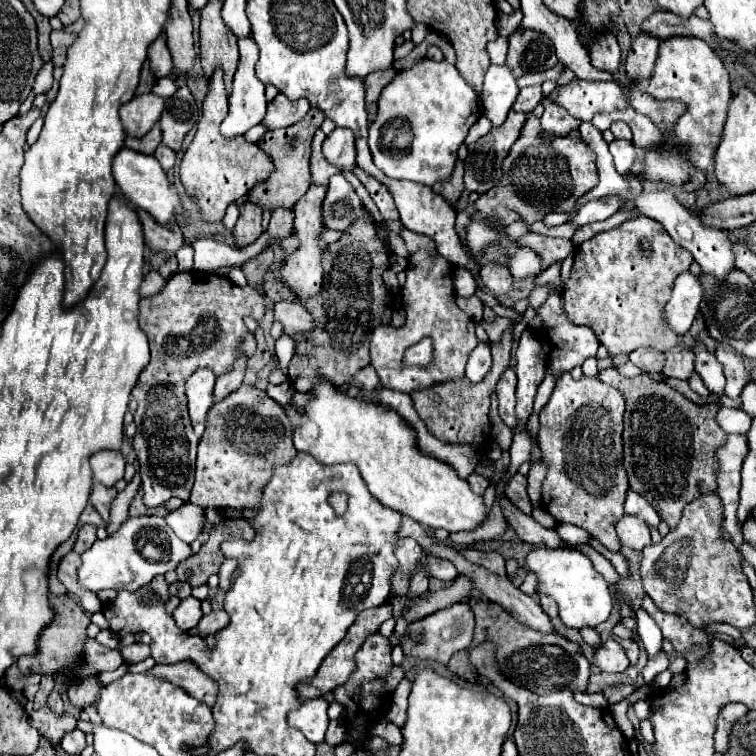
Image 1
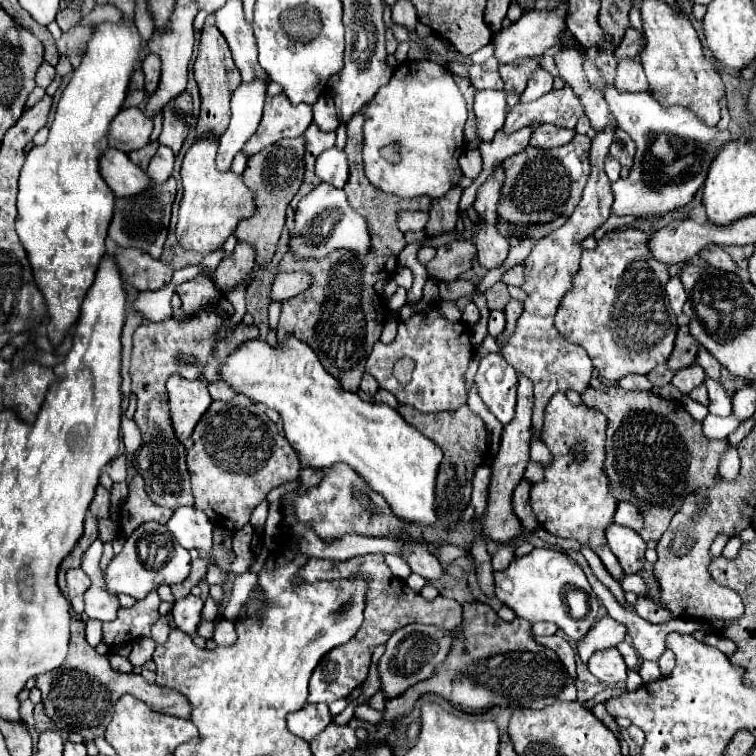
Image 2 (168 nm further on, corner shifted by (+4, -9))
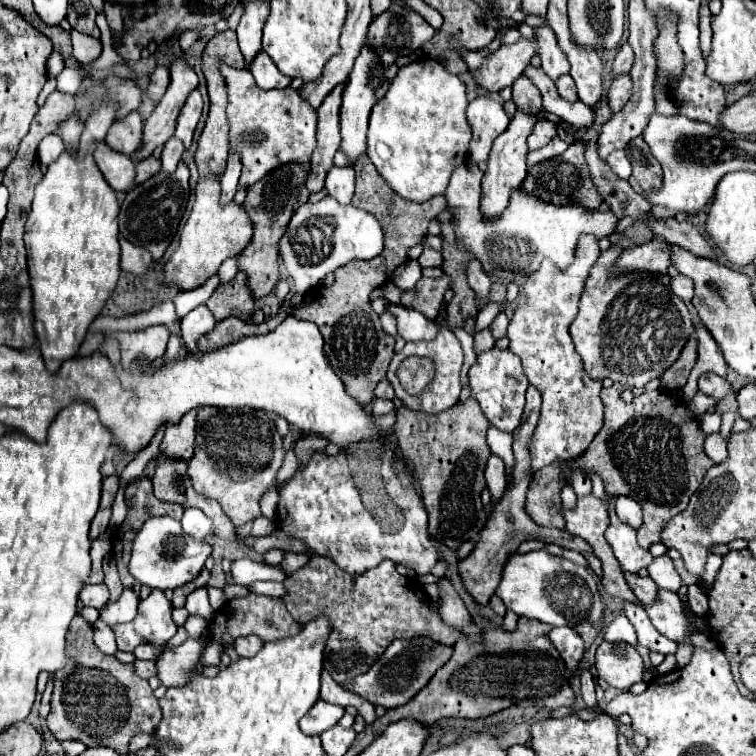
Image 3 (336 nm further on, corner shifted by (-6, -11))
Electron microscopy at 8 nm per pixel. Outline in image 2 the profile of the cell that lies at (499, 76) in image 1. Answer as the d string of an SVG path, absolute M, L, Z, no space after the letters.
M478 91L474 97L476 133L480 141L492 141L506 119L506 93L504 91Z

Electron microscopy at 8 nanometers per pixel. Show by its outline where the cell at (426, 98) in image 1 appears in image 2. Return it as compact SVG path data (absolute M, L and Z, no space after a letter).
M406 61L406 63L400 63L390 79L388 85L384 85L384 89L380 89L380 93L376 93L376 97L370 101L368 107L364 107L364 151L362 151L362 159L364 159L364 171L366 171L366 177L370 179L370 183L374 187L378 187L380 191L384 193L392 193L396 197L406 197L406 199L412 199L412 197L420 197L420 195L426 195L430 199L438 199L438 197L444 197L454 185L456 181L462 177L462 171L460 171L460 165L458 165L458 157L462 155L464 151L464 125L462 121L466 123L466 103L464 103L464 97L452 77L452 73L444 67L444 65L438 65L434 61Z

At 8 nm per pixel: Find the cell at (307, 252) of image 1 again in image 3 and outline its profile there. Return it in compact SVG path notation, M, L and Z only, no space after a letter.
M334 87L334 91L324 99L318 107L318 131L316 131L316 149L310 159L310 175L306 179L306 189L310 193L318 193L324 189L324 177L332 167L334 153L340 147L340 103L342 103L342 87Z

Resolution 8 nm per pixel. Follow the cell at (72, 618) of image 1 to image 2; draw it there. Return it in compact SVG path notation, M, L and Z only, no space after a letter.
M78 617L72 619L72 637L70 637L70 651L68 651L68 663L58 669L56 673L44 673L38 675L36 687L42 691L42 703L46 717L62 731L76 731L84 737L84 741L94 741L96 737L104 737L104 729L108 725L110 713L116 705L116 701L122 695L132 695L146 705L154 707L156 713L172 715L172 717L190 717L190 705L180 697L180 693L168 693L166 689L160 689L156 683L148 685L142 675L136 673L120 673L110 667L108 657L98 655L94 647L90 647L84 639L84 621Z

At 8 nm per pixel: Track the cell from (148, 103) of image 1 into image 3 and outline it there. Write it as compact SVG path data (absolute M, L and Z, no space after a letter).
M132 111L124 119L112 123L106 135L106 145L124 155L132 155L142 145L142 133L144 133L144 119L140 117L138 111Z

